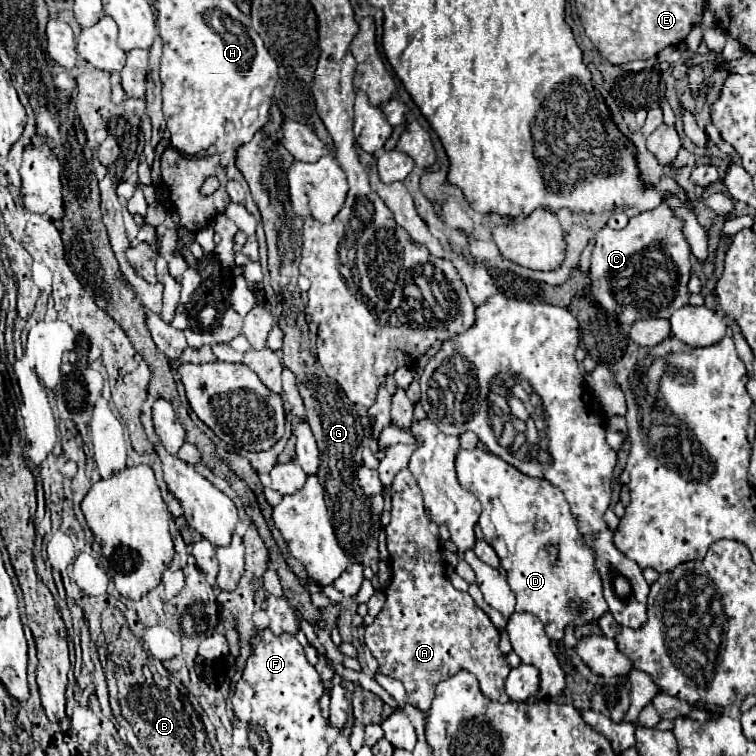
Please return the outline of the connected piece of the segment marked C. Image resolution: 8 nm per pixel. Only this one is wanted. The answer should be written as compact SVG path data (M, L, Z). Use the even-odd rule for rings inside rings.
M673 178L661 180L657 190L663 196L657 208L629 218L629 224L621 230L603 226L595 234L589 272L591 290L595 300L623 324L647 318L671 318L675 310L689 302L687 282L691 278L691 246L683 236L683 220L675 216L665 196L677 196L689 210L693 210L693 202ZM661 252L669 252L669 256Z

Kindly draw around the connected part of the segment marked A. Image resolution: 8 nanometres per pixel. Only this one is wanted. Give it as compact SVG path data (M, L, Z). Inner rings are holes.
M405 468L401 470L391 484L391 522L385 528L387 534L387 550L391 560L391 582L385 590L387 602L383 610L377 614L375 622L365 628L365 644L371 650L373 658L379 662L379 672L403 682L407 690L407 702L421 712L431 708L431 700L435 696L435 686L459 670L473 672L481 684L481 692L497 702L507 702L507 694L503 690L503 682L511 672L511 666L505 660L505 654L499 650L499 630L491 624L489 616L473 602L467 592L455 590L445 576L445 560L443 548L439 544L439 530L425 512L423 512L423 496L415 476Z

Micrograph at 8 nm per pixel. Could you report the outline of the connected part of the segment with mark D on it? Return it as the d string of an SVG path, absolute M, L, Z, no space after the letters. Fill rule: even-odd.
M481 448L459 450L455 458L455 470L459 484L465 490L473 492L483 504L479 524L483 528L485 540L497 552L501 568L507 572L507 582L517 596L517 612L535 614L545 624L545 632L549 638L563 640L567 626L597 622L609 610L603 598L603 582L595 568L595 554L585 544L577 528L577 518L571 514L569 504L565 502L559 488L555 488L545 478L531 478L519 472L515 466Z

